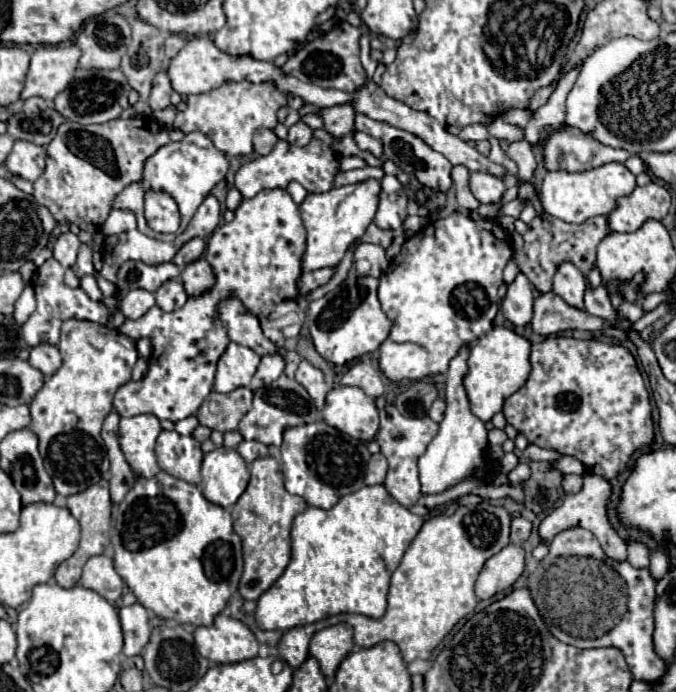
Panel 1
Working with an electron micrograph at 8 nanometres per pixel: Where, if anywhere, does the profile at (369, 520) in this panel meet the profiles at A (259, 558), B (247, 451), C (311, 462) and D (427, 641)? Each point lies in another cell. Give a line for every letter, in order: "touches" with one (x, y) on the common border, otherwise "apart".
A: touches (290, 554)
B: apart
C: touches (337, 501)
D: touches (386, 594)

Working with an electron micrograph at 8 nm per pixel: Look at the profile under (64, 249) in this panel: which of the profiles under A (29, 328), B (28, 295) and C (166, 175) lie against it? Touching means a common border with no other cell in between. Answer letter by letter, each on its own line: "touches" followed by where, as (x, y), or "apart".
A: touches (58, 262)
B: apart
C: apart

